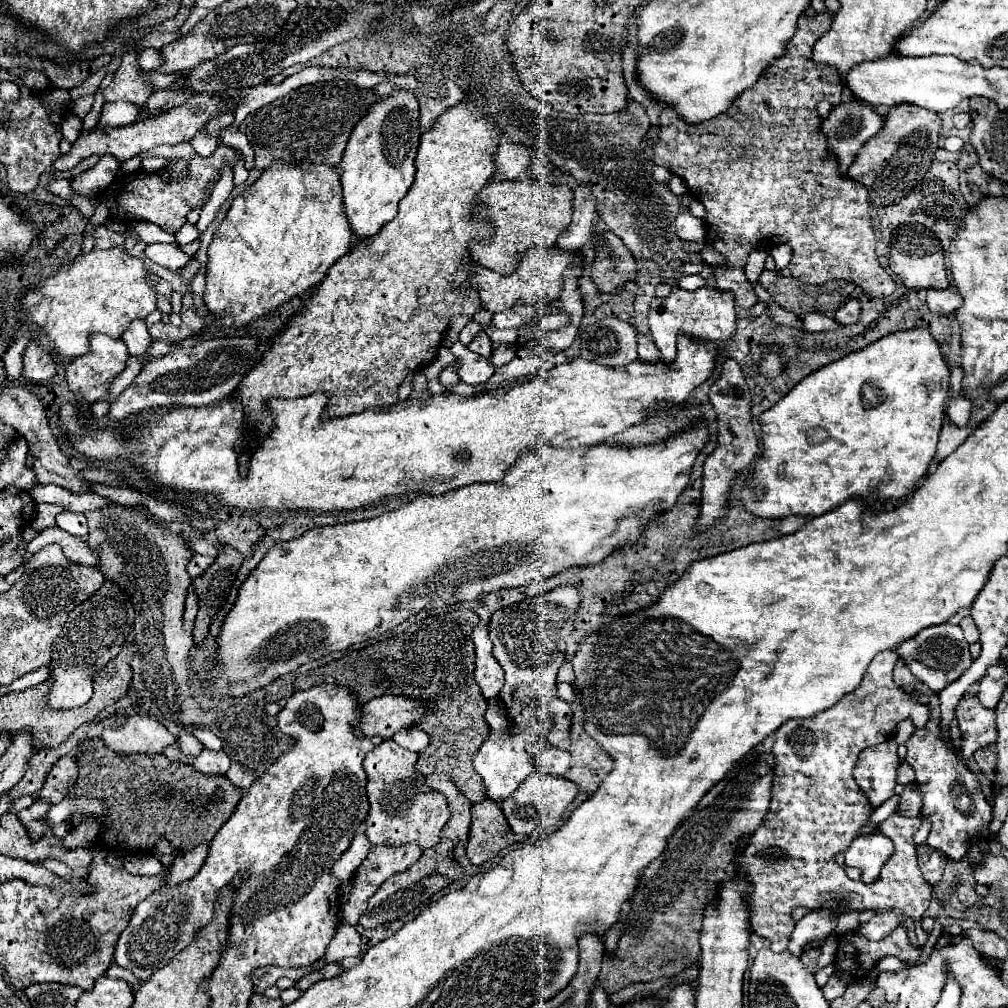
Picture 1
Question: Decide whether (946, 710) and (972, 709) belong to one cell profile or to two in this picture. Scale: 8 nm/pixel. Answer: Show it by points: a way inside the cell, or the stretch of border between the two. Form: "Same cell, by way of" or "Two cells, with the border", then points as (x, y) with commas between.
Two cells, with the border (955, 713), (956, 706), (959, 704), (959, 701), (962, 699), (962, 696), (966, 696), (966, 694), (974, 691)

